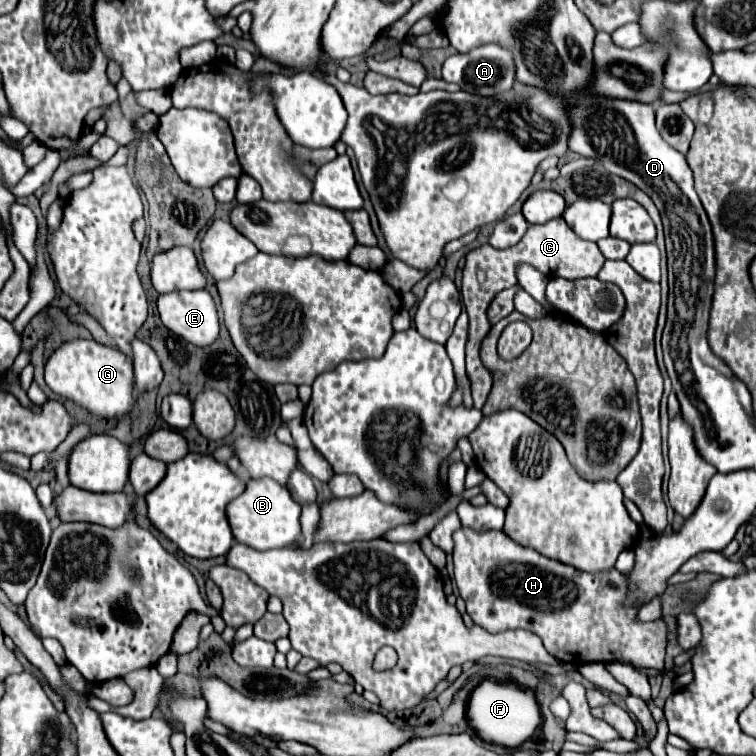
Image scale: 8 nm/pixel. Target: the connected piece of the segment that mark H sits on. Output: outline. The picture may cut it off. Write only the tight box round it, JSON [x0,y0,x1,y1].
[454,528,666,668]

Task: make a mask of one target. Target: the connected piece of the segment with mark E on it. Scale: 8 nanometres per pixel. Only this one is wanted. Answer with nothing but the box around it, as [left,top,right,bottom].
[158,290,220,346]

